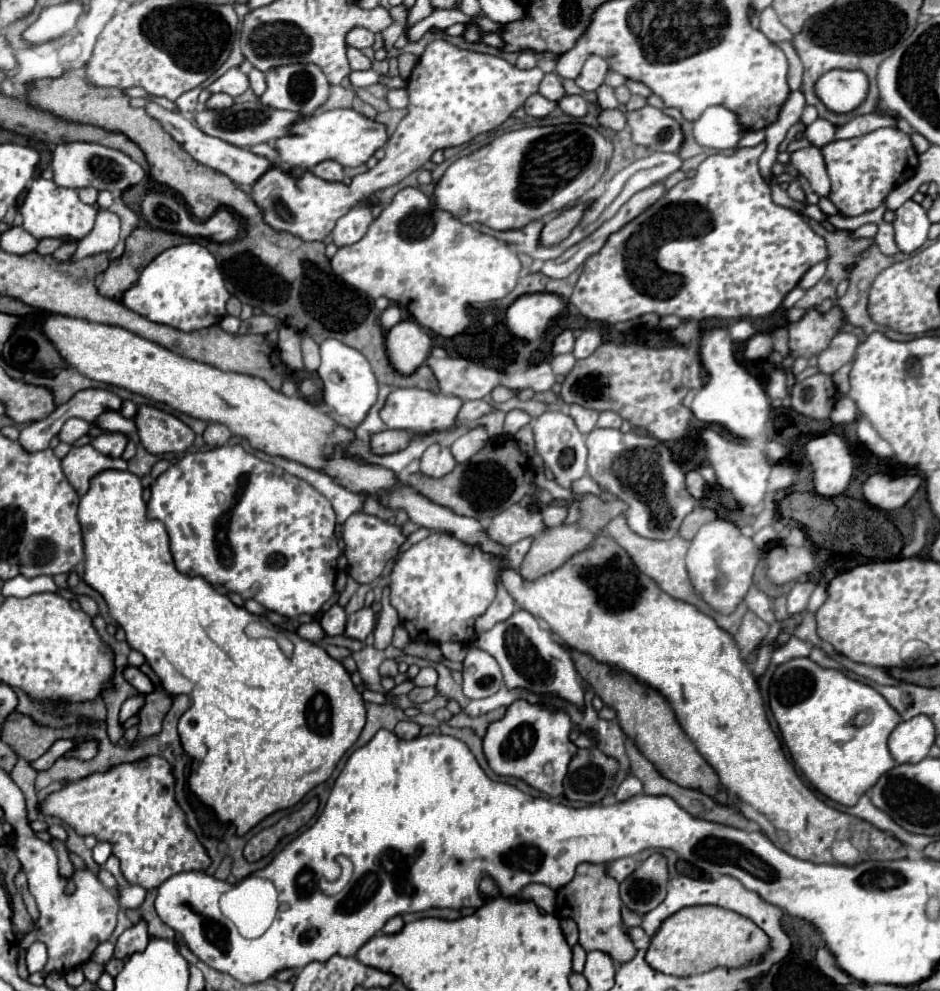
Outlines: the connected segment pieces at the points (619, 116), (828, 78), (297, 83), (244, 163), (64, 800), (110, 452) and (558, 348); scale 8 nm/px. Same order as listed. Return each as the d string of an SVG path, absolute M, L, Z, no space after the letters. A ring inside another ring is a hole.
M614 109L614 111L600 111L598 115L598 123L602 127L608 127L612 131L622 131L626 127L626 115L620 111L620 109Z
M834 69L818 79L818 97L834 113L850 113L866 99L868 79L862 71Z
M286 65L286 67L276 67L274 71L266 73L266 83L268 89L264 91L264 95L260 97L260 101L272 109L288 109L288 111L296 111L304 117L312 117L328 99L328 91L330 91L330 83L326 81L326 77L322 75L322 71L314 65Z
M148 101L144 109L146 109L146 113L148 113L152 119L156 119L156 121L172 135L172 139L176 139L176 141L182 145L182 149L184 149L188 155L192 155L192 157L194 157L198 163L202 163L202 165L212 167L212 169L216 169L216 171L228 175L234 183L254 185L266 171L270 171L270 169L274 167L274 163L268 161L268 159L262 157L262 155L256 155L256 153L252 153L252 151L248 151L248 149L242 149L242 147L234 147L234 145L230 145L230 143L222 143L222 139L210 139L208 135L202 135L202 131L198 131L198 127L194 127L194 123L190 123L190 117L184 117L184 115L180 115L178 111L168 111L168 109L160 107L160 105L154 103L154 101Z
M146 757L134 763L120 763L104 773L92 773L80 781L68 783L64 789L52 793L40 809L44 815L60 817L66 821L80 837L94 835L98 841L108 841L112 845L114 857L120 861L120 871L128 883L140 885L144 889L156 889L168 877L182 871L206 871L212 865L210 855L198 841L196 833L186 823L186 813L174 799L174 773L164 757Z
M102 433L92 439L92 447L96 447L100 453L108 457L122 457L126 441L128 439L124 433Z
M562 331L556 339L554 339L554 347L552 347L552 355L560 355L560 353L570 353L574 347L574 335L572 331Z

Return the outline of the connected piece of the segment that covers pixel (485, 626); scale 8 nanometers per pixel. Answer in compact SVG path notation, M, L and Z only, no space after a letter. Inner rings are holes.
M498 585L498 593L496 593L494 603L476 621L476 633L484 633L484 631L492 629L496 623L506 621L512 613L514 613L514 599L510 597L510 593L502 585Z

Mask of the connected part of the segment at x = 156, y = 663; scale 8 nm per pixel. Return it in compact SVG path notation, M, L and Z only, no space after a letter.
M106 469L98 475L94 475L90 479L90 489L86 495L80 497L80 505L78 505L78 521L82 531L82 539L84 539L84 559L86 559L86 571L84 571L84 581L96 589L110 611L110 617L118 621L118 625L126 631L126 641L130 643L132 649L140 651L148 665L154 669L154 673L160 677L162 687L170 693L170 695L190 695L192 697L192 707L180 717L178 723L178 733L182 739L182 747L184 751L194 759L194 767L188 779L190 789L200 797L202 803L206 803L208 807L212 807L218 815L220 821L230 821L238 827L238 835L244 835L246 831L250 831L256 823L260 823L264 817L272 815L274 811L286 809L296 805L312 787L316 787L318 783L326 781L334 767L338 765L338 761L342 759L342 755L356 743L364 723L366 723L366 709L364 709L364 699L362 695L356 691L354 683L350 681L348 671L344 669L344 665L340 661L334 661L320 645L310 643L302 637L298 637L296 633L290 633L290 641L294 643L294 655L292 659L288 659L278 643L274 639L250 639L244 633L244 627L252 621L262 621L264 625L272 627L270 621L266 617L254 617L252 613L248 613L244 607L236 607L226 595L216 593L216 589L204 581L202 577L188 577L184 573L180 573L174 567L172 555L170 555L170 541L168 541L168 533L164 529L164 525L160 521L152 521L146 517L146 503L142 499L142 483L140 477L136 477L130 471L116 471L116 469Z

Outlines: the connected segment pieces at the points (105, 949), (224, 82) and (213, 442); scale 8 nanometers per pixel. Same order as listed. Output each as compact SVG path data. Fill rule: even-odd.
M106 941L106 943L100 943L98 945L98 949L94 951L94 955L92 955L92 961L96 961L96 963L106 963L106 961L110 961L114 957L114 945L110 943L110 941Z
M240 69L226 71L220 79L216 79L208 91L210 93L228 93L230 97L238 97L248 89L248 75L244 75Z
M210 423L204 431L204 441L210 445L210 447L220 447L220 445L226 445L230 441L232 433L228 431L226 425L220 425L220 423Z

